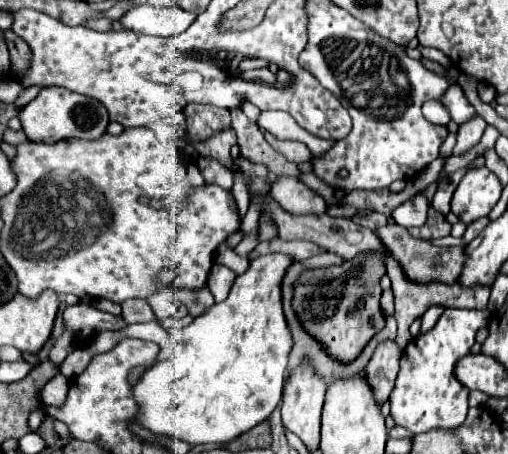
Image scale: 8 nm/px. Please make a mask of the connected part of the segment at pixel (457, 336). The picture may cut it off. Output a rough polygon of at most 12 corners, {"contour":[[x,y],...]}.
{"contour":[[445,309],[411,339],[391,417],[411,433],[459,427],[469,389],[455,365],[489,323]]}

